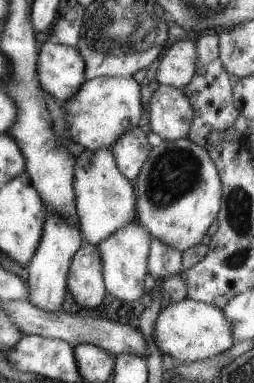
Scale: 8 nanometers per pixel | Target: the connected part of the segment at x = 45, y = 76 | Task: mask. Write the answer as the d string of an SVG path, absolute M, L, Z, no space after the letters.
M44 42L36 56L40 88L61 104L68 101L84 81L85 63L73 47Z

